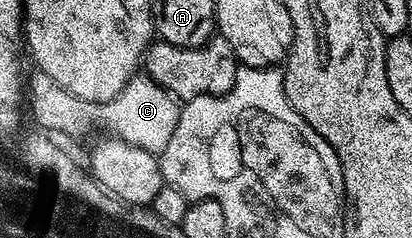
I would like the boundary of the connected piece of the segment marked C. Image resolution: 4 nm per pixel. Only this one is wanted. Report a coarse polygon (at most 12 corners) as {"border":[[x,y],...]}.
{"border":[[43,71],[26,80],[39,129],[78,136],[98,125],[160,154],[179,103],[136,74],[108,103],[69,94]]}

